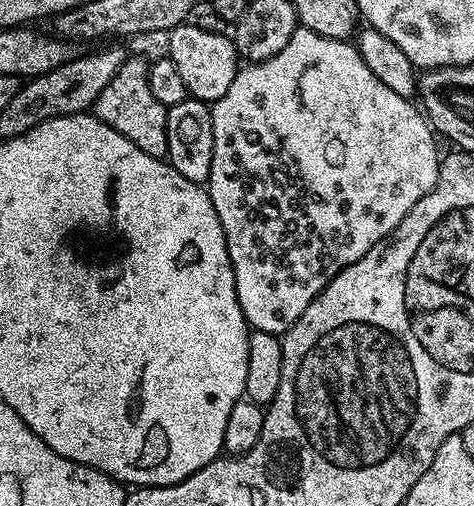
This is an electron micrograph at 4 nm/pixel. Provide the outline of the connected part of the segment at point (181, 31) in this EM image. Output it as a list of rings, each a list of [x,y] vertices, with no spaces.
[[[185,23],[174,27],[167,34],[166,40],[168,40],[166,56],[182,74],[189,98],[211,103],[226,95],[230,83],[234,83],[234,75],[238,68],[236,43],[228,33],[202,31],[202,27],[194,23]]]

